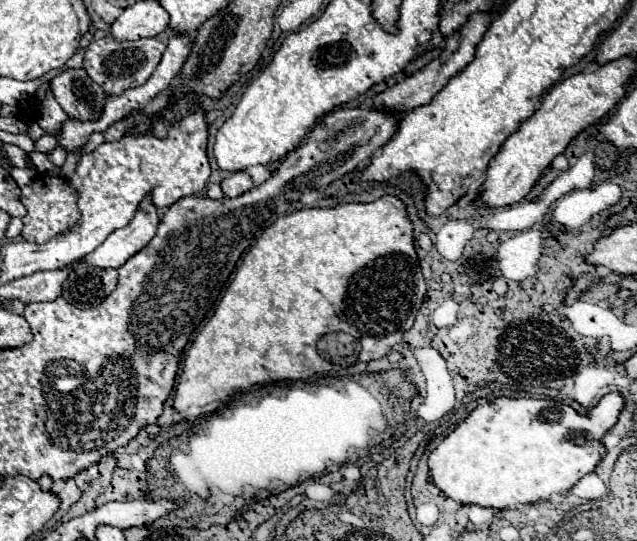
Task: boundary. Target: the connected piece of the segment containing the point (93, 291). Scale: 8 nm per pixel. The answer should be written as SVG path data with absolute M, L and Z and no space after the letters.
M80 266L62 284L62 298L82 310L96 308L110 296L110 292L116 288L116 282L116 270Z

